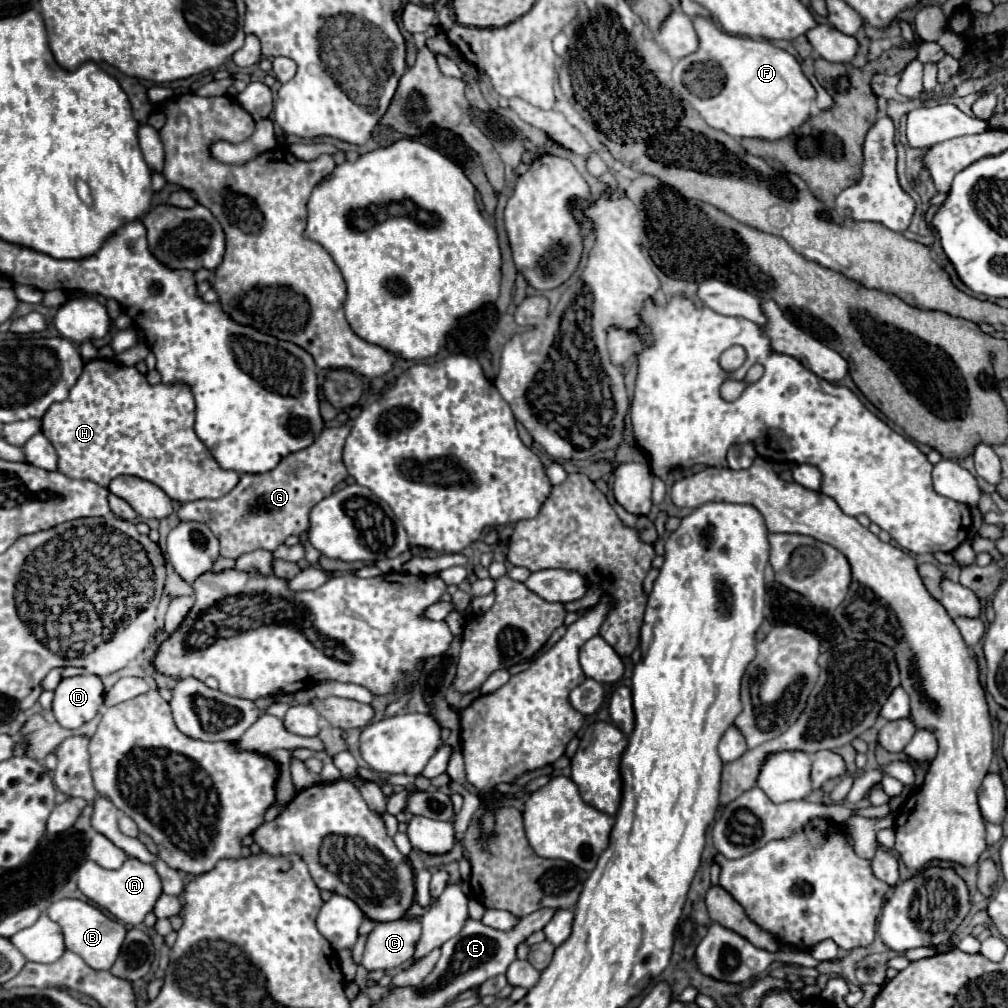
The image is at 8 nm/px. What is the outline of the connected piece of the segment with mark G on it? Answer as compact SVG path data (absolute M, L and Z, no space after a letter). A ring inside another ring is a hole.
M349 425L327 427L315 439L313 445L287 455L273 471L267 471L261 475L251 475L251 473L241 475L231 495L225 495L225 499L229 501L225 505L229 505L227 509L233 509L233 511L223 511L221 507L223 497L199 499L199 501L185 503L179 509L179 519L205 523L213 531L213 535L219 539L223 557L237 559L237 555L245 551L253 551L253 549L273 551L273 547L281 545L289 535L301 535L303 531L307 531L309 511L313 509L313 505L329 497L333 487L347 479L347 469L341 459L343 443L347 435L349 435ZM297 461L303 463L303 469L297 473L289 473L289 467ZM231 501L233 501L233 507L231 507Z

